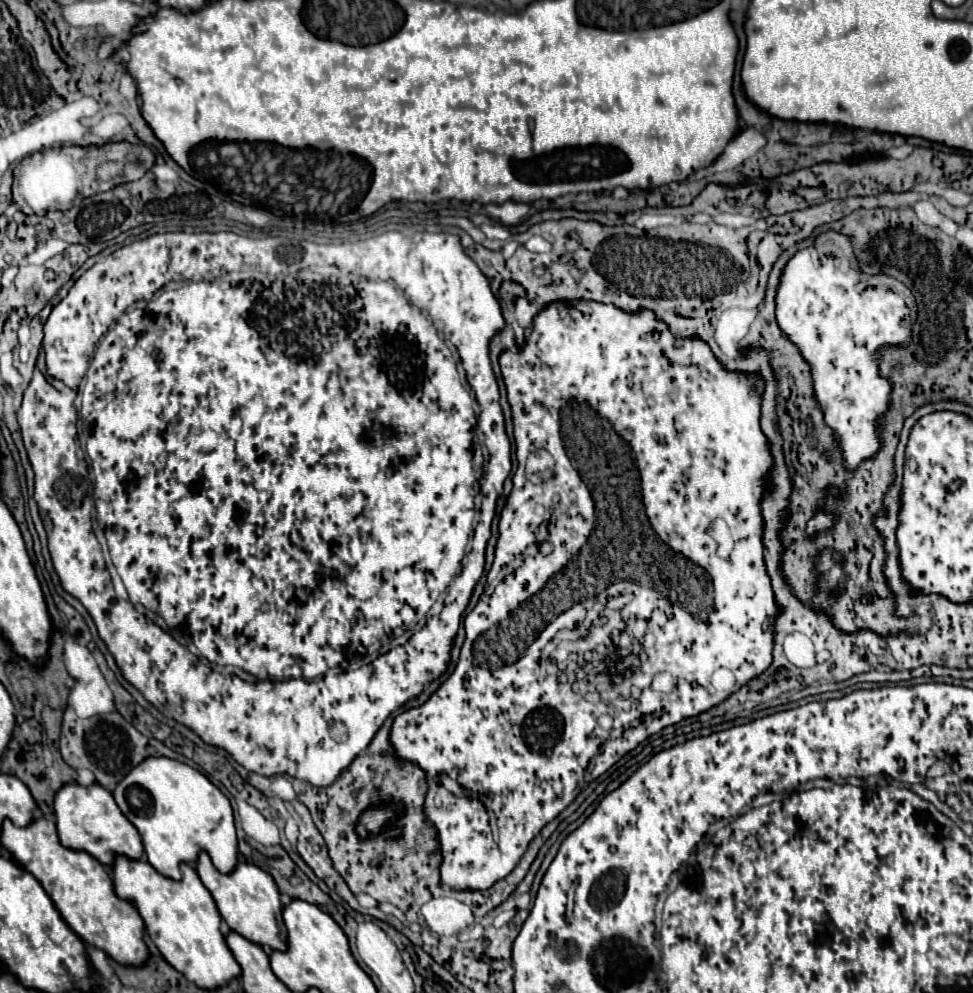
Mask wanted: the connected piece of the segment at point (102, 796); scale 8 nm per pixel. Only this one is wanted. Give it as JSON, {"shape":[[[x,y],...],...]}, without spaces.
{"shape":[[[66,783],[54,797],[54,815],[60,843],[64,847],[90,853],[102,865],[112,865],[116,855],[140,859],[144,853],[144,847],[140,845],[140,833],[136,833],[136,827],[120,813],[120,809],[116,809],[112,793],[98,783],[90,787],[80,783]]]}

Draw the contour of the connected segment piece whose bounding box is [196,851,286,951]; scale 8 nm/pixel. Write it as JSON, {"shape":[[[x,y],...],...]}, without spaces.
{"shape":[[[202,851],[196,859],[196,871],[200,881],[204,883],[204,887],[212,893],[216,907],[222,915],[222,919],[226,921],[226,925],[244,935],[246,939],[264,945],[268,949],[286,949],[286,927],[282,921],[282,903],[280,903],[280,893],[278,887],[274,883],[274,879],[260,867],[246,863],[246,861],[238,861],[238,865],[234,867],[234,871],[230,873],[220,873],[206,851]]]}

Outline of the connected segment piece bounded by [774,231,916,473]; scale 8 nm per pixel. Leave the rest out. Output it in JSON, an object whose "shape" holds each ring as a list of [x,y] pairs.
{"shape":[[[828,231],[824,233],[822,241],[834,241],[834,245],[840,245],[840,249],[844,249],[842,253],[850,253],[850,257],[838,259],[832,253],[818,253],[818,259],[812,261],[810,249],[796,251],[788,259],[780,275],[780,283],[774,299],[776,321],[778,321],[778,327],[784,331],[784,335],[788,337],[788,341],[798,347],[802,359],[810,365],[814,399],[822,409],[826,425],[834,431],[834,437],[838,439],[844,469],[848,473],[854,473],[860,461],[874,459],[882,449],[880,435],[884,427],[880,419],[890,409],[892,383],[888,377],[880,375],[880,349],[906,347],[908,343],[912,343],[912,305],[914,305],[914,319],[916,319],[916,299],[906,285],[902,285],[898,279],[890,275],[866,275],[860,269],[858,259],[852,259],[850,237],[838,231]]]}

